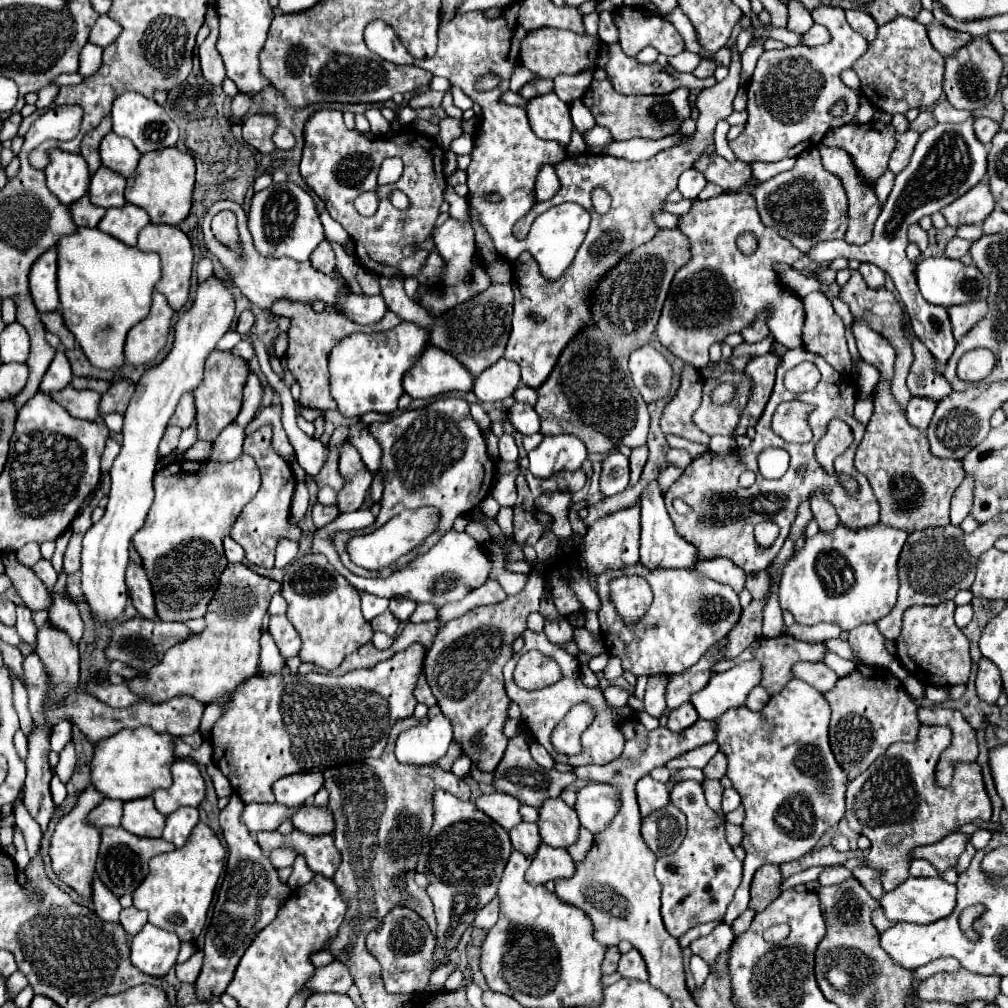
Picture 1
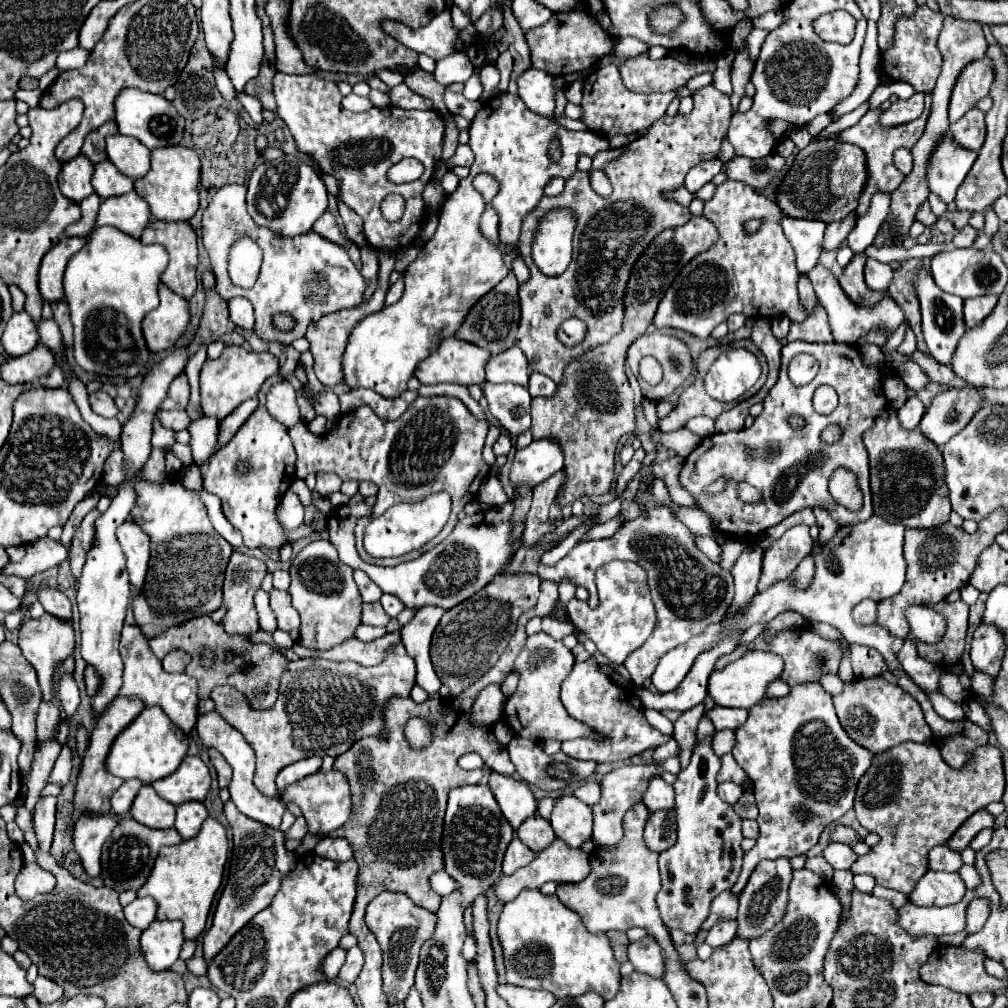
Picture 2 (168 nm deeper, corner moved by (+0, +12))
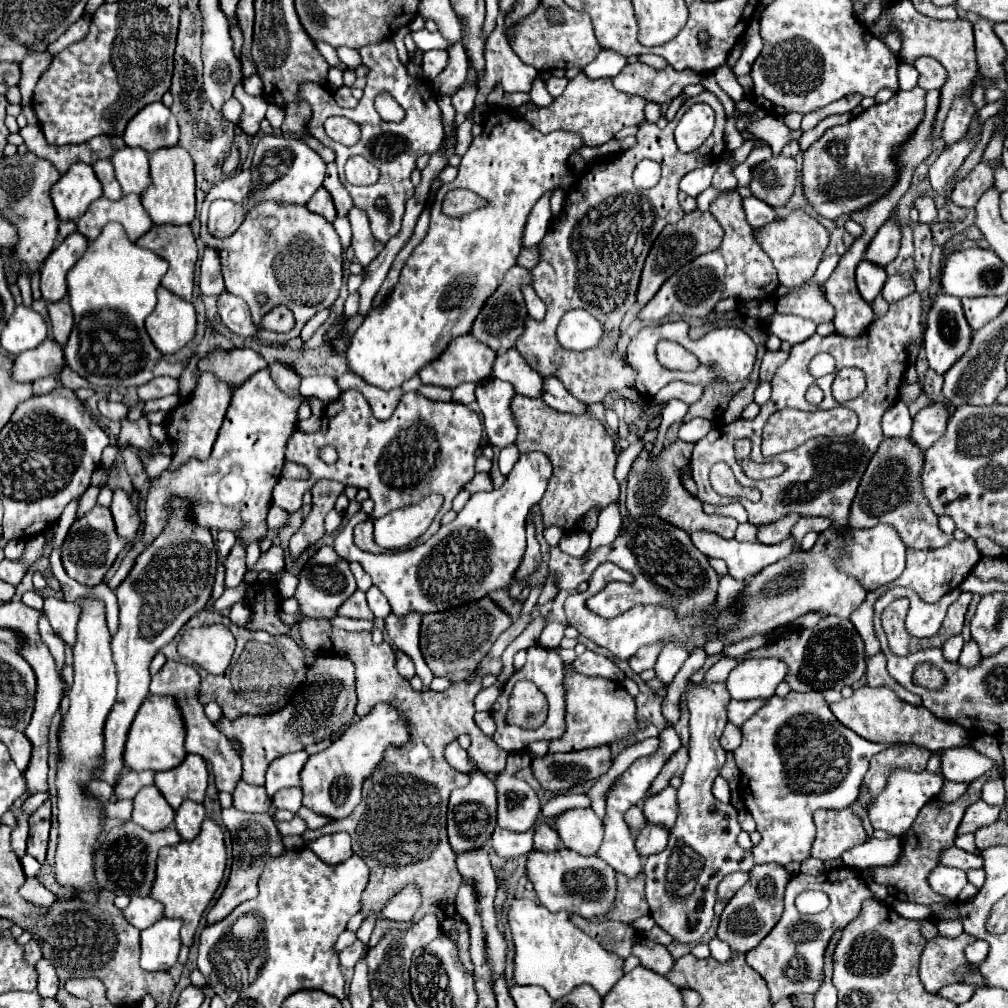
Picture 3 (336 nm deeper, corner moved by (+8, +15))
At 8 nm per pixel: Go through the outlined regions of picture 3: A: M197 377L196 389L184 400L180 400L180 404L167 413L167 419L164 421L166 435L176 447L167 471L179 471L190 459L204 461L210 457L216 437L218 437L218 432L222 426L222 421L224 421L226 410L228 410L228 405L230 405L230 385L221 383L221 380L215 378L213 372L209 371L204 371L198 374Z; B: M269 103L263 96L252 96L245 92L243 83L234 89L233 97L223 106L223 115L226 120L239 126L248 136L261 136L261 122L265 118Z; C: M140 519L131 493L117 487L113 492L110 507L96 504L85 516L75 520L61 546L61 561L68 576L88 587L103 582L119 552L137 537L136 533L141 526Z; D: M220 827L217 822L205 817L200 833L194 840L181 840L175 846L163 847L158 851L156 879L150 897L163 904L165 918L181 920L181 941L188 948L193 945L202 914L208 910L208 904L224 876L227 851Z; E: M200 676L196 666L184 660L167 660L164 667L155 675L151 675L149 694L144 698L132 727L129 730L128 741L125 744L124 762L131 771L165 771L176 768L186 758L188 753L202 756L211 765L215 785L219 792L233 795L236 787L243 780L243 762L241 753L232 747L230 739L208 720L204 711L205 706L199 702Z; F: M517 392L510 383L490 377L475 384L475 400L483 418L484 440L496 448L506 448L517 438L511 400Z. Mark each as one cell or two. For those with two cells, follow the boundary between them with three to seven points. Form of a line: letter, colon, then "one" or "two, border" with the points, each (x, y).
A: one
B: two, border (233, 96), (242, 106), (239, 125)
C: two, border (110, 507), (115, 531), (127, 544)
D: one
E: two, border (149, 693), (170, 694), (175, 699), (186, 730), (184, 746), (188, 752)
F: one

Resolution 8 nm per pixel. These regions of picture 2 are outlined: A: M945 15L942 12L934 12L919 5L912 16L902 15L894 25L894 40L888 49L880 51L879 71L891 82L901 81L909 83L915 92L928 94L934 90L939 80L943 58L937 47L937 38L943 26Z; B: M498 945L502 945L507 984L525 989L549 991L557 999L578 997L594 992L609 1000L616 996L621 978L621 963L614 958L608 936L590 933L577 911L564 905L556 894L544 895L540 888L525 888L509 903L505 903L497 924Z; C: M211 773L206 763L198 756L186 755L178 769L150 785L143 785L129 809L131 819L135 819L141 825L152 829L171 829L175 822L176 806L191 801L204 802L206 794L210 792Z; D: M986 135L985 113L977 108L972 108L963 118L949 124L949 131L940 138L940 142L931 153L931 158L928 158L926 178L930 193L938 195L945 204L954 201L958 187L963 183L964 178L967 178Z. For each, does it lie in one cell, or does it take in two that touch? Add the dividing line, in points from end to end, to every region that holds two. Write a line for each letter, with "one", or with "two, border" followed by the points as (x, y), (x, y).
A: one
B: one
C: two, border (151, 786), (162, 798), (175, 806)
D: two, border (949, 130), (957, 142), (966, 149), (976, 152)

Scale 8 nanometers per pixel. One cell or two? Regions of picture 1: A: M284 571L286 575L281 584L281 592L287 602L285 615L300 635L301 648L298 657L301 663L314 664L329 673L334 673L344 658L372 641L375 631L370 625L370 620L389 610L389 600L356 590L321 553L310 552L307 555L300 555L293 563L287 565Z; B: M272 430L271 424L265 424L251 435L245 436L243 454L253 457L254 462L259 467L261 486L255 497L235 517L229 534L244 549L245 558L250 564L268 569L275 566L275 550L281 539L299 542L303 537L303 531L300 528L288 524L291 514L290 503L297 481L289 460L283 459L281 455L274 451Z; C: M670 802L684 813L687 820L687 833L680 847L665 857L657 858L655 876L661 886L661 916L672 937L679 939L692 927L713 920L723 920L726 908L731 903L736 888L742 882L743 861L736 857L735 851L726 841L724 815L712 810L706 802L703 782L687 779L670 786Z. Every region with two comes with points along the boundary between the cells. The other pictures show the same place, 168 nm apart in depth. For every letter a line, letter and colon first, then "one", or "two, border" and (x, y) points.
A: two, border (359, 592), (361, 614), (369, 622)
B: one
C: one

